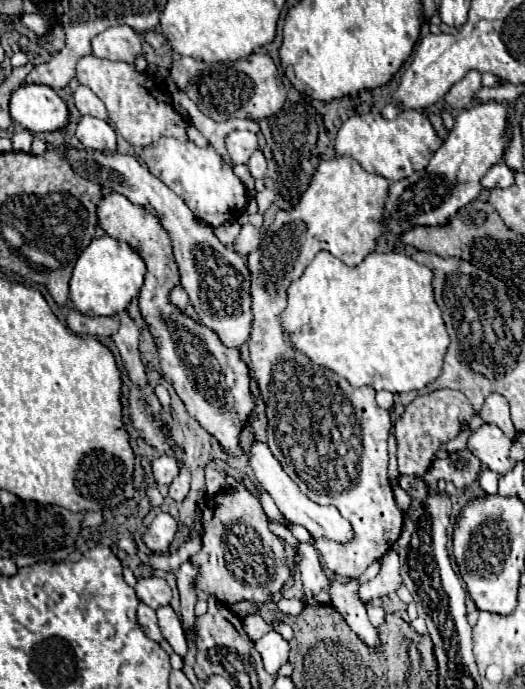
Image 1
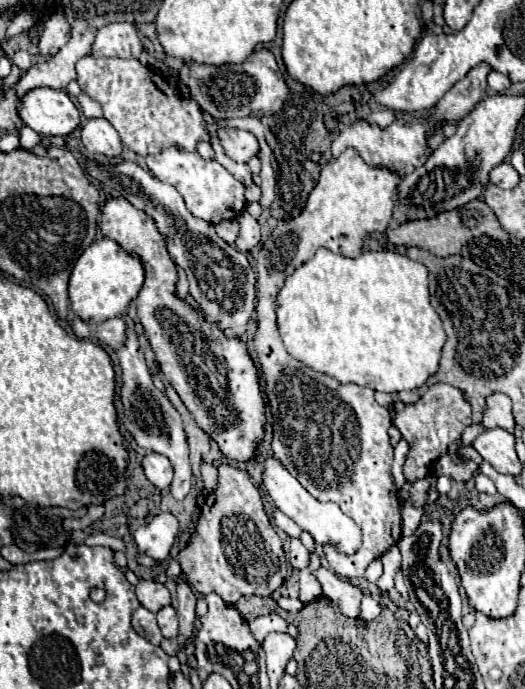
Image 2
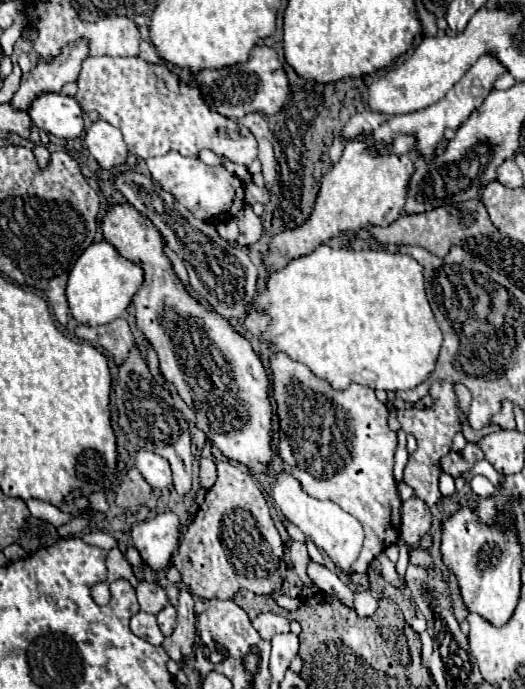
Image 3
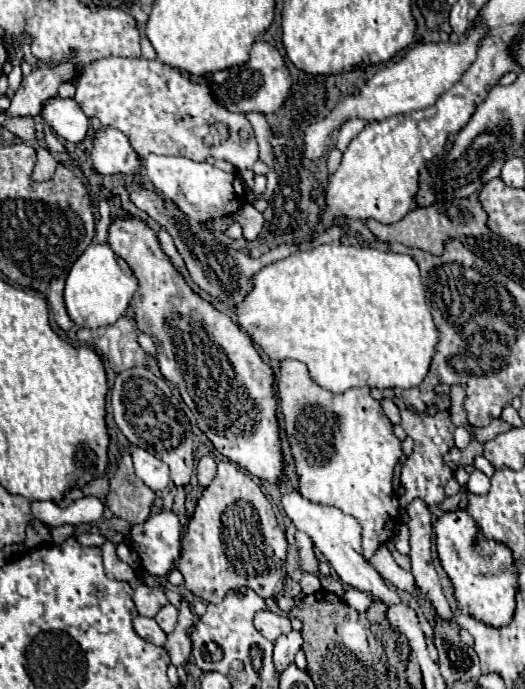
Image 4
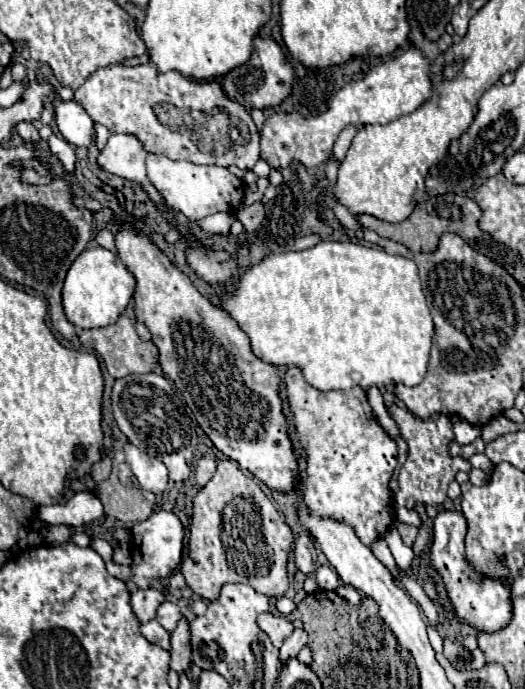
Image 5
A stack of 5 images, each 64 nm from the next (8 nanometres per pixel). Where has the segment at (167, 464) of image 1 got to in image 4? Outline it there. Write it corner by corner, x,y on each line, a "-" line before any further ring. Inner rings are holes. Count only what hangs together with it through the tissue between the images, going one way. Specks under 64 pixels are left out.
132,448
132,462
134,462
134,470
136,470
136,476
148,486
152,488
154,492
160,492
168,486
170,482
170,470
168,466
152,456
150,452
142,450
142,448

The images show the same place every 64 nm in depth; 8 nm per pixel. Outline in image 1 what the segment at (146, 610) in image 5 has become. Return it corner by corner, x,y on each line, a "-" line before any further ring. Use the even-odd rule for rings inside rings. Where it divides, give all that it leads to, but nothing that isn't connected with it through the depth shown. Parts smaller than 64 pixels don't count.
156,576
138,580
134,590
136,590
136,596
140,598
140,602
150,606
152,610
158,610
160,606
168,606
170,598
172,598
172,590
166,584
166,580
164,578
156,578

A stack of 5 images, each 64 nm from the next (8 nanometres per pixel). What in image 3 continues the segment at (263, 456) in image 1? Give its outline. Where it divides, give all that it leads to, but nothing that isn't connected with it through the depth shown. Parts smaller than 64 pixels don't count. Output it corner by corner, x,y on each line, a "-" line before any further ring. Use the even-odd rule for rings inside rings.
282,472
278,476
274,476
274,484
272,484
272,498
276,502
276,506
280,508
280,512
294,524
298,526
308,538
312,538
312,542
326,552
326,556
332,560
332,564
336,566
336,570
352,584
362,586
362,588
370,588
370,576
368,572
350,572
352,564
356,562
360,548
362,548
362,540
364,540
364,530
360,526
360,522
356,518
352,518
348,512
344,512
338,504
334,502
322,502
316,500
312,496
308,496
300,482
290,474
290,472

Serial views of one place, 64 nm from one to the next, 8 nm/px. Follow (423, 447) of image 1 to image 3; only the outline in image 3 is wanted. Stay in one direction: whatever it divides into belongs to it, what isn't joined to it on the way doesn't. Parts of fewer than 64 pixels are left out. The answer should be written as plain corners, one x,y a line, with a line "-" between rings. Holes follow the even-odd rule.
432,382
430,396
434,398
432,408
406,408
398,410
398,420
402,424
402,430
406,434
412,434
418,442
418,448
414,454
410,454
408,464
404,468
404,482
414,490
414,496
422,498
428,506
434,506
442,500
442,494
438,490
438,480
442,476
440,470
440,458
446,456
452,448
452,438
460,430
462,414
456,404
454,388
448,382

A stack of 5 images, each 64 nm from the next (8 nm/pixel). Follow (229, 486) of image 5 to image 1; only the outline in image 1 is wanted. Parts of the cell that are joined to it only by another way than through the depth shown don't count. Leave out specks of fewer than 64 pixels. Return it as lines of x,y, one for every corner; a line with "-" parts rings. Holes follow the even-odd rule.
242,480
236,482
234,490
218,492
208,500
202,528
202,548
190,558
190,562
198,566
198,588
218,596
224,604
236,604
240,600
262,604
268,602
274,592
282,590
290,576
284,542
270,532
268,516
258,496
254,496

